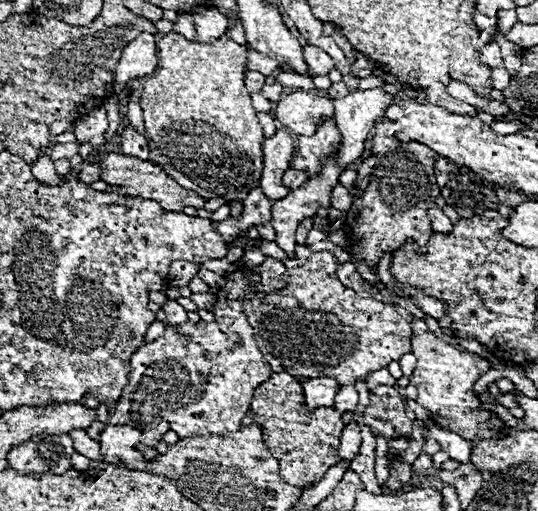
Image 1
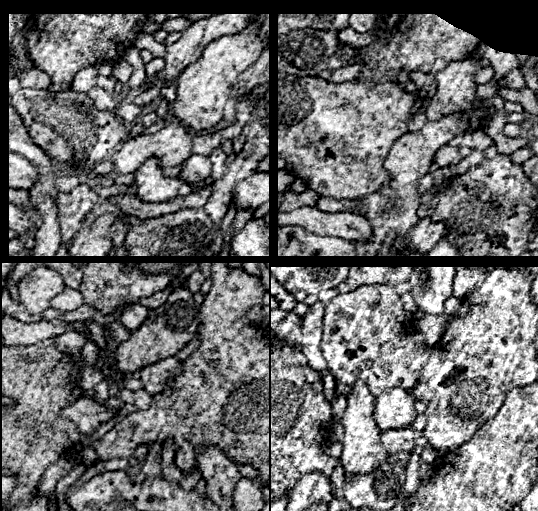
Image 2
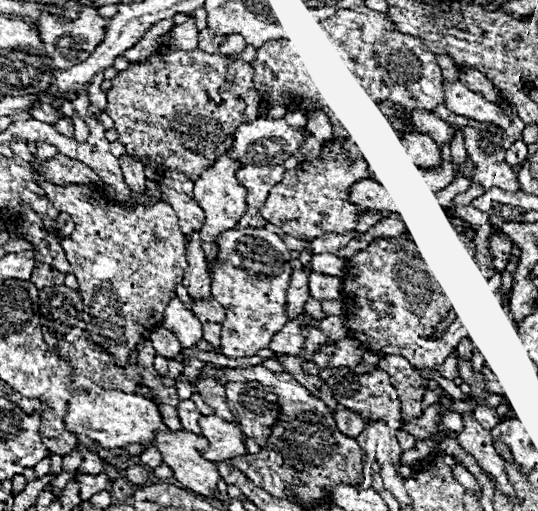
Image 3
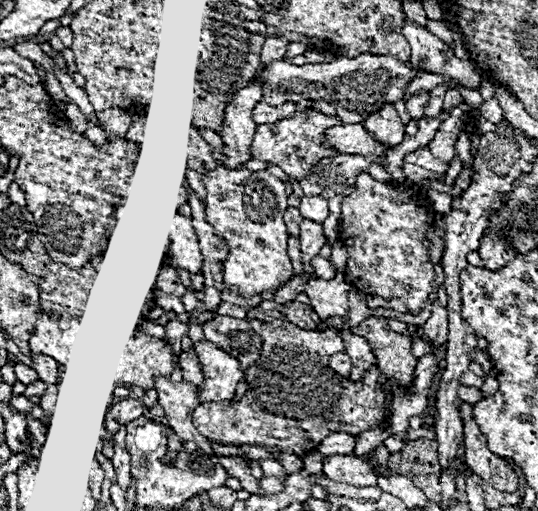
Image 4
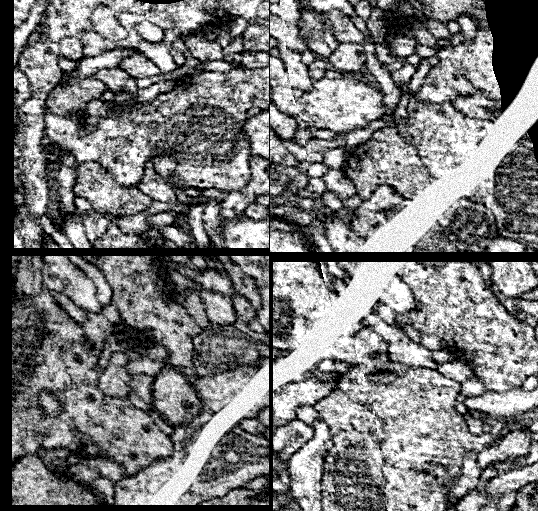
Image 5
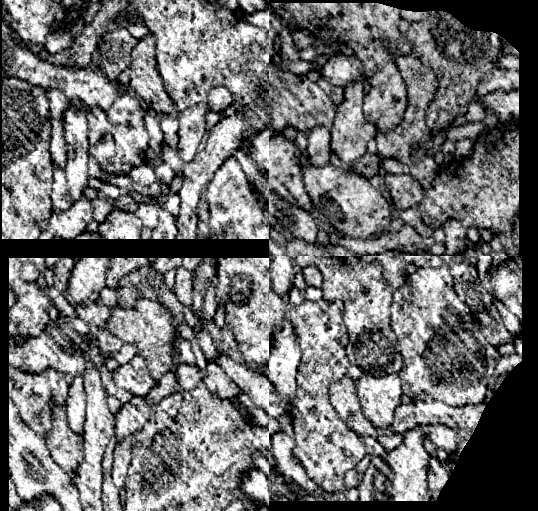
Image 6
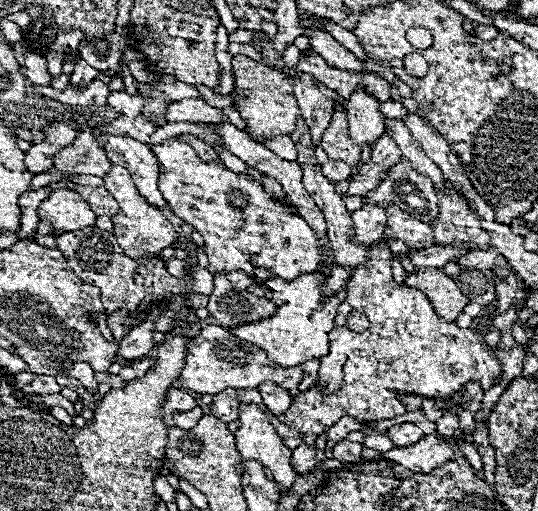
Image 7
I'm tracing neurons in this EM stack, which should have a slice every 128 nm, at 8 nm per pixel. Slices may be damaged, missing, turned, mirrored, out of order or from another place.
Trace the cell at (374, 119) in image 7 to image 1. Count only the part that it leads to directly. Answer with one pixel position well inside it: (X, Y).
(120, 444)

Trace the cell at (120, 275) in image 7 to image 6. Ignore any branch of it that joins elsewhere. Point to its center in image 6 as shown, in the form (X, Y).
(373, 346)

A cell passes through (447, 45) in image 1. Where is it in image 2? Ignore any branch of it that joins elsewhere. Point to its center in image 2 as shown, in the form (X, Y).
(96, 27)

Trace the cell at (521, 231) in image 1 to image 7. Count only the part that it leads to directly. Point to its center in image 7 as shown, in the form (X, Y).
(67, 211)

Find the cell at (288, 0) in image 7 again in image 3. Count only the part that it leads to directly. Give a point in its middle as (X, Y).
(259, 182)

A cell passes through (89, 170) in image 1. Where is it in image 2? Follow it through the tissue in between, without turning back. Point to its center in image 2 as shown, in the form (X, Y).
(153, 378)

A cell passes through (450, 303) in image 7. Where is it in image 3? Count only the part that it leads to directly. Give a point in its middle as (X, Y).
(371, 396)

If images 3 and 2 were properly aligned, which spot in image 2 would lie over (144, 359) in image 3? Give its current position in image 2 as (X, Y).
(251, 138)

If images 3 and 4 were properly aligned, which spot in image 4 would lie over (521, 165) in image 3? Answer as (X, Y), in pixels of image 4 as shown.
(472, 153)

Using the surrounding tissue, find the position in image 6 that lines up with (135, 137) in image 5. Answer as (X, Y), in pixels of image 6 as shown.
(215, 54)

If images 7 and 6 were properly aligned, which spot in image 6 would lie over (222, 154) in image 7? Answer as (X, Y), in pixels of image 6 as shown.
(230, 326)

